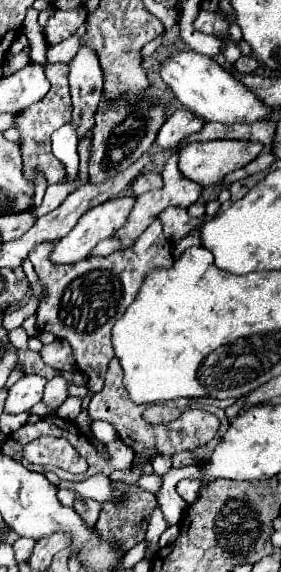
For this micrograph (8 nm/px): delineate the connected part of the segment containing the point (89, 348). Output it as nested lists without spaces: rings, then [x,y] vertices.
[[[157,219],[135,239],[135,247],[115,251],[107,257],[87,257],[73,265],[55,265],[49,259],[51,247],[55,247],[55,241],[43,241],[29,253],[35,273],[45,287],[45,297],[37,309],[37,327],[39,331],[65,339],[73,347],[79,371],[89,379],[89,389],[97,393],[103,387],[107,363],[115,357],[111,329],[119,313],[125,313],[125,309],[135,301],[147,273],[169,269],[175,263],[169,251],[171,243],[163,237],[163,227]]]

